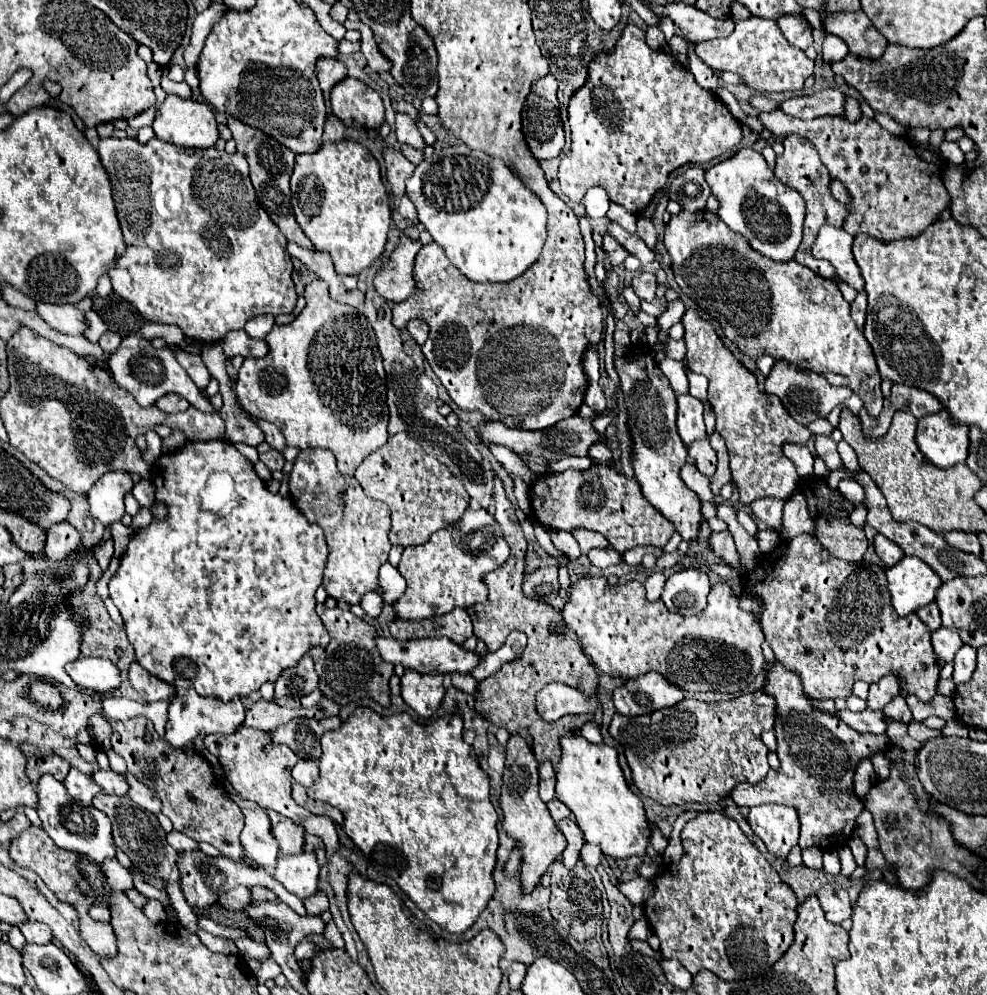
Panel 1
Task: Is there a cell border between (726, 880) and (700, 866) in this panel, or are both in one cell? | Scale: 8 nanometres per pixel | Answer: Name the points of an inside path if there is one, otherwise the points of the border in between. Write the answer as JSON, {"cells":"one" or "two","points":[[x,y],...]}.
{"cells":"one","points":[[701,866]]}

